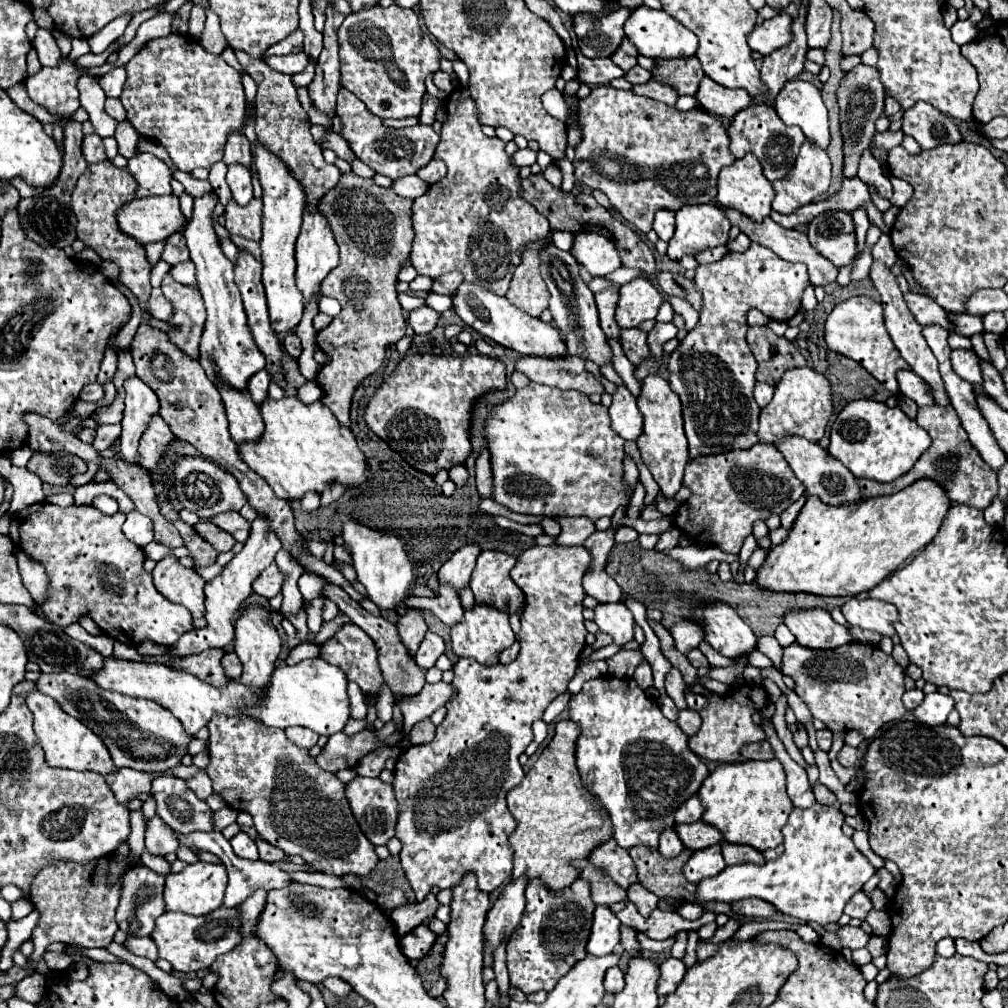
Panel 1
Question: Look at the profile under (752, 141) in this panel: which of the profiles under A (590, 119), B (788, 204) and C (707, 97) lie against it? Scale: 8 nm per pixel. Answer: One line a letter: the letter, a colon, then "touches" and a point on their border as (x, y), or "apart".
A: touches (729, 144)
B: touches (793, 165)
C: touches (739, 111)

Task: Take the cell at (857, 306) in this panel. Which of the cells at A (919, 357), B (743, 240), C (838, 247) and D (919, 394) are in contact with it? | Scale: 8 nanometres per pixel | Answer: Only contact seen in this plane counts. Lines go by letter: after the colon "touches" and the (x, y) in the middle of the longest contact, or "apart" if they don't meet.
A: touches (891, 337)
B: apart
C: apart
D: touches (897, 379)

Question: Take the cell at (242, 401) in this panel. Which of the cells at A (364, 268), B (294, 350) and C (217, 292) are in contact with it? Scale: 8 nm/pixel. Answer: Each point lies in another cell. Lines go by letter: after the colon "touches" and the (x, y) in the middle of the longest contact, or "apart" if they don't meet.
A: apart
B: apart
C: touches (224, 378)

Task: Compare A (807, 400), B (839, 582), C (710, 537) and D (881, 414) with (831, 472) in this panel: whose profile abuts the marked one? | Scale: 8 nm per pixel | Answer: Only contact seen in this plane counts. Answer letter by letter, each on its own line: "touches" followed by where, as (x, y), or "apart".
A: touches (799, 436)
B: touches (830, 504)
C: touches (791, 468)
D: touches (842, 463)

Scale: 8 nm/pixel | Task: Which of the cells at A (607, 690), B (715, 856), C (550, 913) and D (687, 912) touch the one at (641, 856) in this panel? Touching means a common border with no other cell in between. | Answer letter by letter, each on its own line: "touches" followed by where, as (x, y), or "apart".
A: touches (643, 844)
B: touches (683, 871)
C: apart
D: touches (685, 902)

